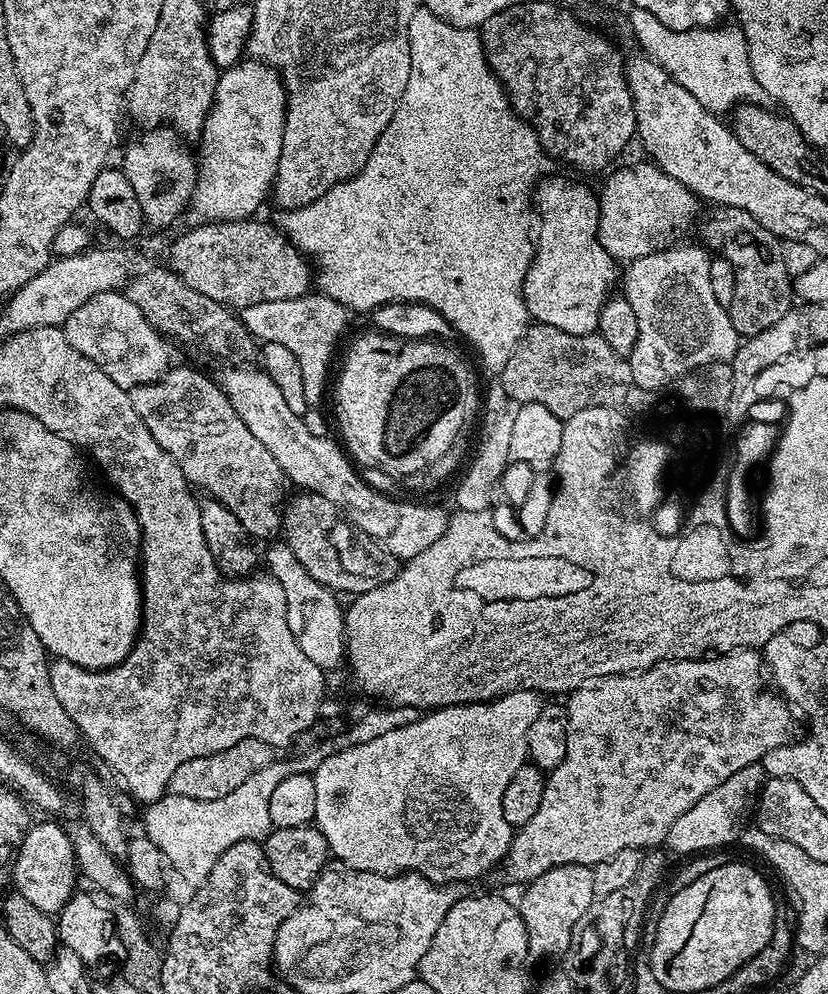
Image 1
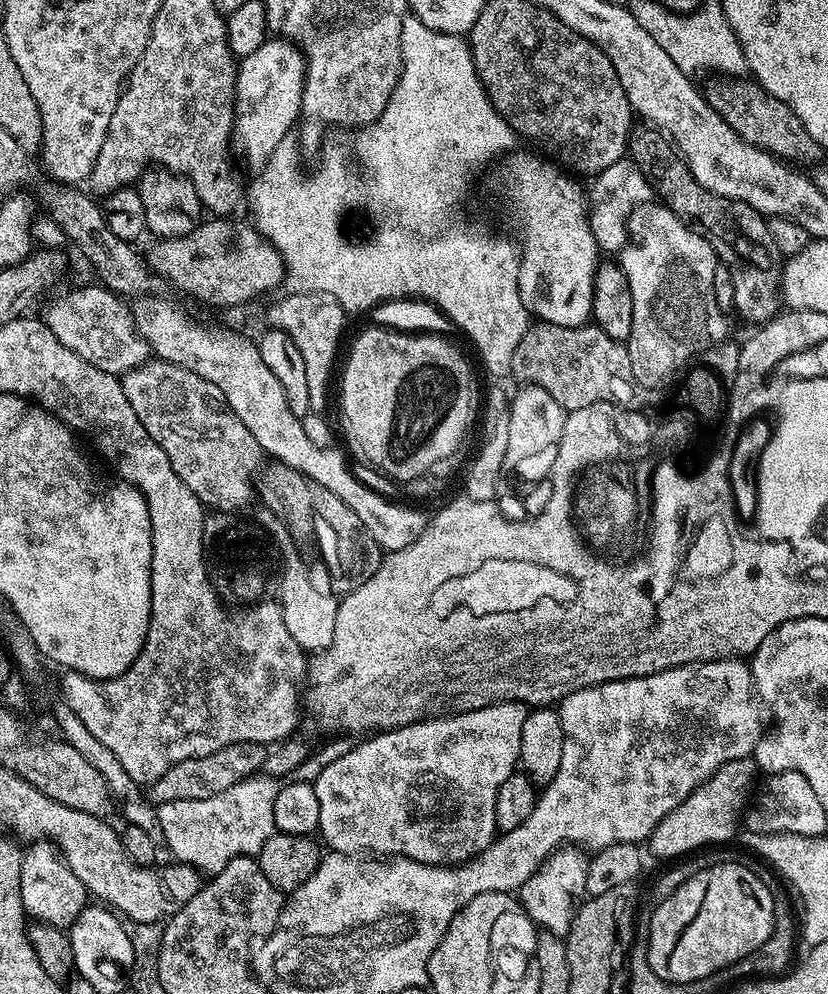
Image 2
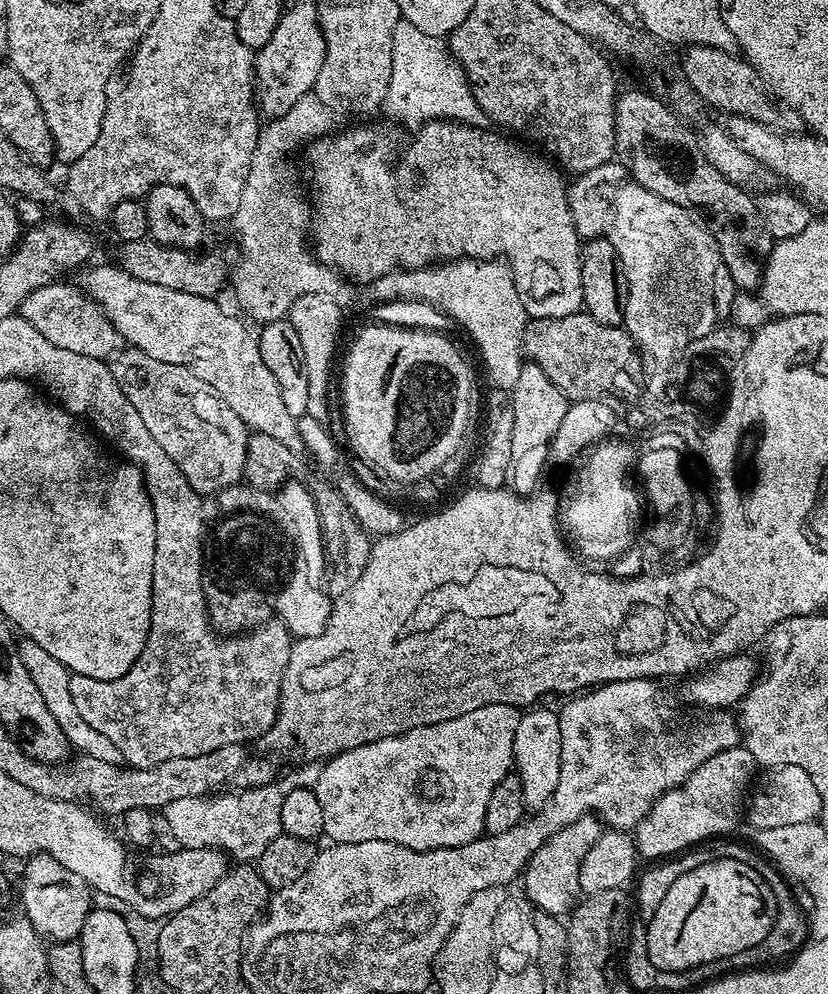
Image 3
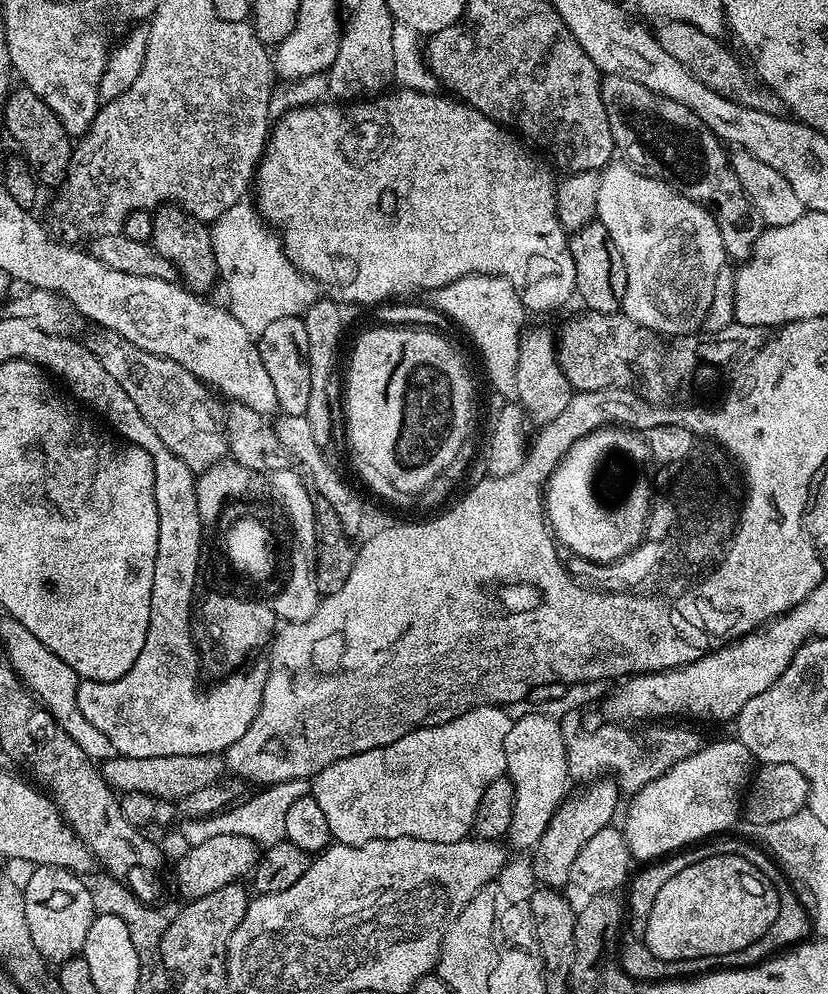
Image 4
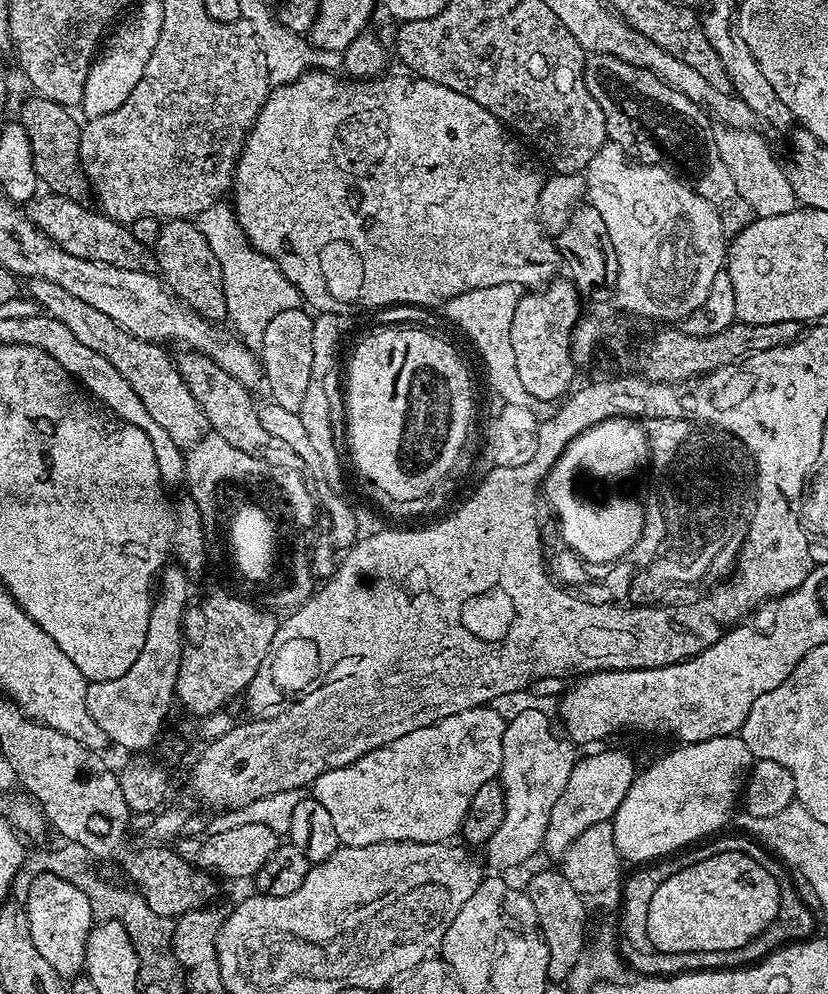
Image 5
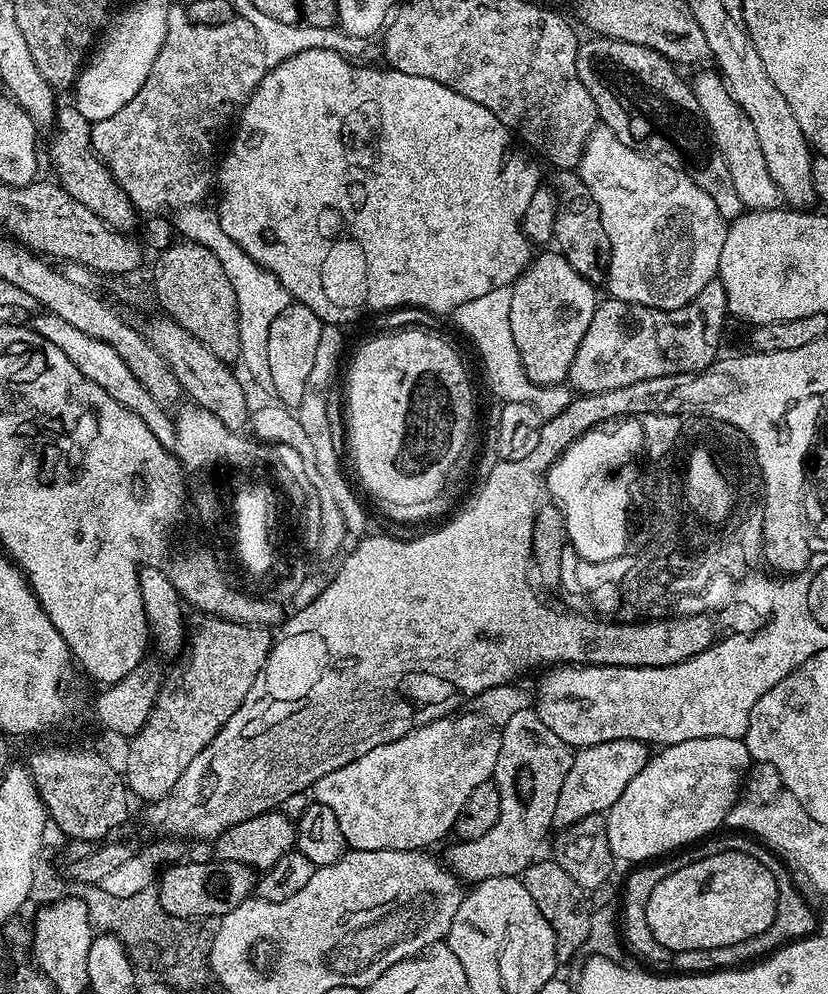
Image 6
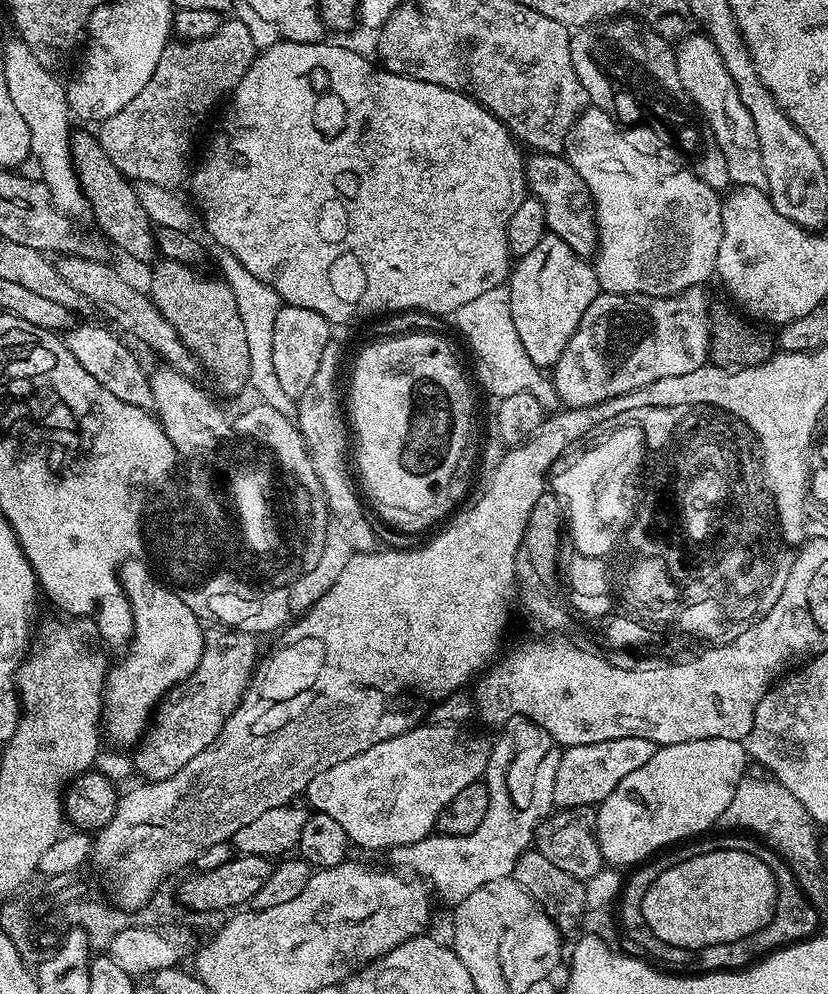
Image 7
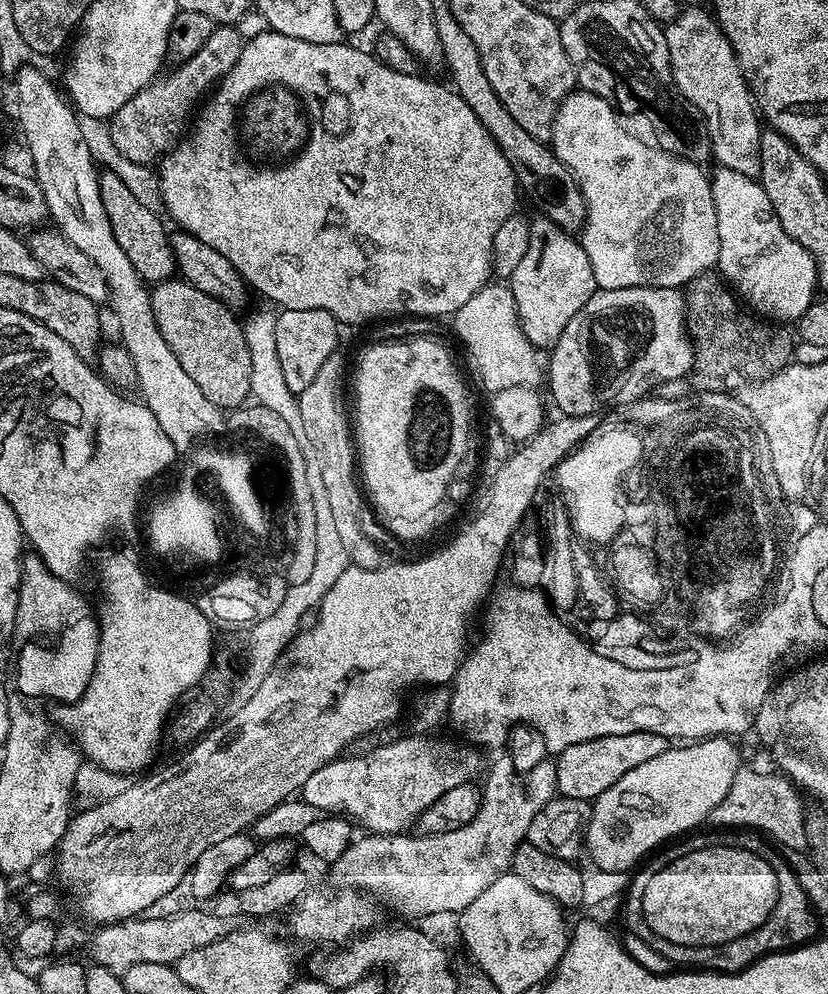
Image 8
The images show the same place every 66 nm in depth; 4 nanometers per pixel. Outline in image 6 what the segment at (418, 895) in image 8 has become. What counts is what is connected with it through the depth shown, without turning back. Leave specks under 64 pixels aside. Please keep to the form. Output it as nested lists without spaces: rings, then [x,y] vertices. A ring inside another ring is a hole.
[[[520,716],[510,718],[502,726],[508,729],[508,736],[500,732],[498,766],[494,766],[492,775],[500,795],[498,822],[494,822],[482,838],[453,843],[446,859],[447,867],[464,882],[519,877],[530,867],[537,859],[540,843],[548,836],[548,828],[553,827],[554,806],[558,806],[558,794],[562,791],[566,770],[570,770],[572,765],[574,750],[569,744],[561,740],[544,740],[548,732],[532,732],[532,728],[524,728],[524,724],[520,724]],[[520,768],[532,768],[532,780],[536,780],[536,788],[532,788],[532,804],[528,804],[528,808],[520,808],[520,804],[516,804],[516,796],[512,796],[512,780],[516,780],[516,772],[520,772]]]

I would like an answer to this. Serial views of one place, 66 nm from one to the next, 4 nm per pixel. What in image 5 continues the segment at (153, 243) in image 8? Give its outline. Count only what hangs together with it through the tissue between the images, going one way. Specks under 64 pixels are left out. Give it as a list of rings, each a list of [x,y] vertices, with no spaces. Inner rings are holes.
[[[32,94],[32,97],[20,108],[18,123],[24,127],[30,138],[30,150],[34,154],[34,170],[36,177],[42,181],[43,187],[49,193],[80,200],[82,196],[80,191],[86,188],[86,177],[80,166],[82,124],[72,115],[69,109],[63,108],[58,102],[50,102],[50,98]]]

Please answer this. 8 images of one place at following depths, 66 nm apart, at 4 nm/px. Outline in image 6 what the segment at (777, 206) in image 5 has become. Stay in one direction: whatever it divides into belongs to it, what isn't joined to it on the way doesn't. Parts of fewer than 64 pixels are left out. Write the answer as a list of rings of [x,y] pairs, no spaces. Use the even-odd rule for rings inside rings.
[[[715,70],[700,72],[696,77],[691,77],[690,83],[698,98],[698,106],[706,121],[711,142],[724,159],[745,209],[770,210],[777,207],[781,203],[780,191],[778,186],[774,186],[774,180],[770,178],[766,168],[765,154],[762,152],[761,143],[758,142],[754,124],[734,102],[734,98],[730,98],[720,73]]]

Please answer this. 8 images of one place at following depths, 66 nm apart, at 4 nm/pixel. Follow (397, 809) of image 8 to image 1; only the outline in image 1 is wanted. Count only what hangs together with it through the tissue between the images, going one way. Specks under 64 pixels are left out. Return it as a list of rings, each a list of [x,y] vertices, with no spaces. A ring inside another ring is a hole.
[[[518,690],[514,694],[500,696],[486,704],[451,704],[448,708],[437,708],[421,715],[418,722],[410,726],[402,726],[390,730],[390,734],[382,734],[382,738],[374,738],[370,742],[362,742],[353,748],[342,750],[326,762],[322,762],[312,776],[314,782],[314,810],[316,819],[314,827],[326,838],[329,853],[336,856],[345,868],[353,868],[359,872],[380,874],[382,876],[398,876],[406,872],[415,872],[425,876],[432,884],[441,886],[457,886],[463,880],[476,880],[484,876],[492,867],[503,865],[508,847],[512,841],[514,830],[510,822],[506,822],[506,814],[502,814],[502,794],[506,794],[506,785],[514,773],[528,760],[528,743],[526,734],[530,734],[530,725],[544,708],[545,701],[541,693],[530,690]]]

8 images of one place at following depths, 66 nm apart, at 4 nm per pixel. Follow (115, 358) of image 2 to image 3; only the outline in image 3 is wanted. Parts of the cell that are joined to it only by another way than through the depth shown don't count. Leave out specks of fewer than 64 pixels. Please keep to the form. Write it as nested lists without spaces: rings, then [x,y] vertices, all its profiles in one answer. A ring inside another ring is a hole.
[[[57,282],[34,290],[20,303],[18,314],[23,320],[30,322],[30,326],[34,326],[34,330],[38,330],[42,338],[54,342],[54,346],[62,346],[62,350],[74,350],[74,354],[86,354],[90,358],[98,358],[102,361],[115,357],[122,344],[118,330],[109,322],[103,310],[84,295],[83,288],[75,283],[72,284]]]

